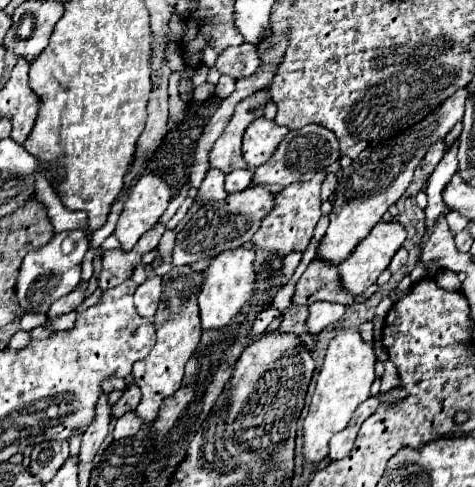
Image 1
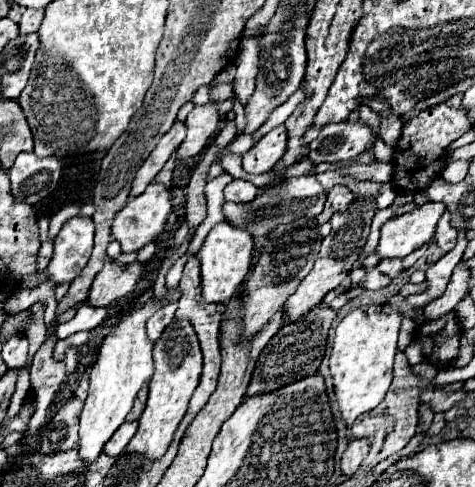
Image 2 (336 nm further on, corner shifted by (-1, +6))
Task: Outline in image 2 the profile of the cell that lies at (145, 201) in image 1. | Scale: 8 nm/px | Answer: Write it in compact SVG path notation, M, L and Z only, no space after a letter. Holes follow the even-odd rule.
M152 182L138 198L130 198L128 204L116 214L112 226L112 238L120 242L122 252L138 252L164 230L170 210L172 210L172 202L170 202L168 188L164 184Z

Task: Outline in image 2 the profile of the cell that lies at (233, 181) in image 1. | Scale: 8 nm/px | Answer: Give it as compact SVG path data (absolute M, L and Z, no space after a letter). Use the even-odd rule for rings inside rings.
M232 180L224 188L224 198L228 202L248 202L256 194L258 194L258 188L252 182L248 182L248 180Z

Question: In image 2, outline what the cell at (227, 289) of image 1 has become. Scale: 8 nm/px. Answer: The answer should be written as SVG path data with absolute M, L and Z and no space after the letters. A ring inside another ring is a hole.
M220 222L208 232L198 252L198 258L200 258L200 276L202 276L202 298L206 302L226 304L250 270L254 258L254 238L244 230L230 226L228 222Z

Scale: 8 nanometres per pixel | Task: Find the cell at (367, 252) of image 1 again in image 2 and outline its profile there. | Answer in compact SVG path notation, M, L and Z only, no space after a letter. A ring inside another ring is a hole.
M426 202L412 212L394 216L380 228L380 242L376 254L382 258L406 258L410 252L430 242L436 222L444 212L442 202Z

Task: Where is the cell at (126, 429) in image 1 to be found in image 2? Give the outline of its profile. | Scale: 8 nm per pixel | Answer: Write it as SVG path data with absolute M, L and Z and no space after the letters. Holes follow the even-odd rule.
M124 422L124 424L112 434L112 438L106 442L104 452L106 452L108 456L118 456L118 454L126 448L126 444L130 442L130 438L134 436L136 428L138 428L138 422Z

